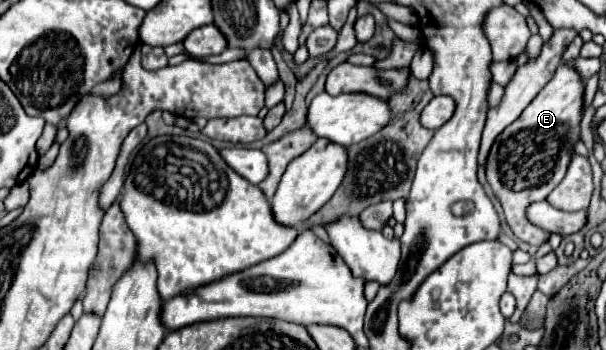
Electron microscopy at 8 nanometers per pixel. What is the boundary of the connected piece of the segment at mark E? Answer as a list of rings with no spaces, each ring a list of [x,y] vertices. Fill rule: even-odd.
[[[561,64],[547,86],[523,110],[523,114],[513,124],[509,124],[503,134],[497,136],[489,152],[487,180],[501,200],[507,224],[511,226],[513,234],[527,244],[541,246],[551,236],[551,232],[541,230],[527,220],[527,206],[545,200],[553,188],[559,186],[567,172],[575,144],[581,140],[579,124],[583,118],[583,94],[585,82],[579,72],[575,72],[571,64]]]

